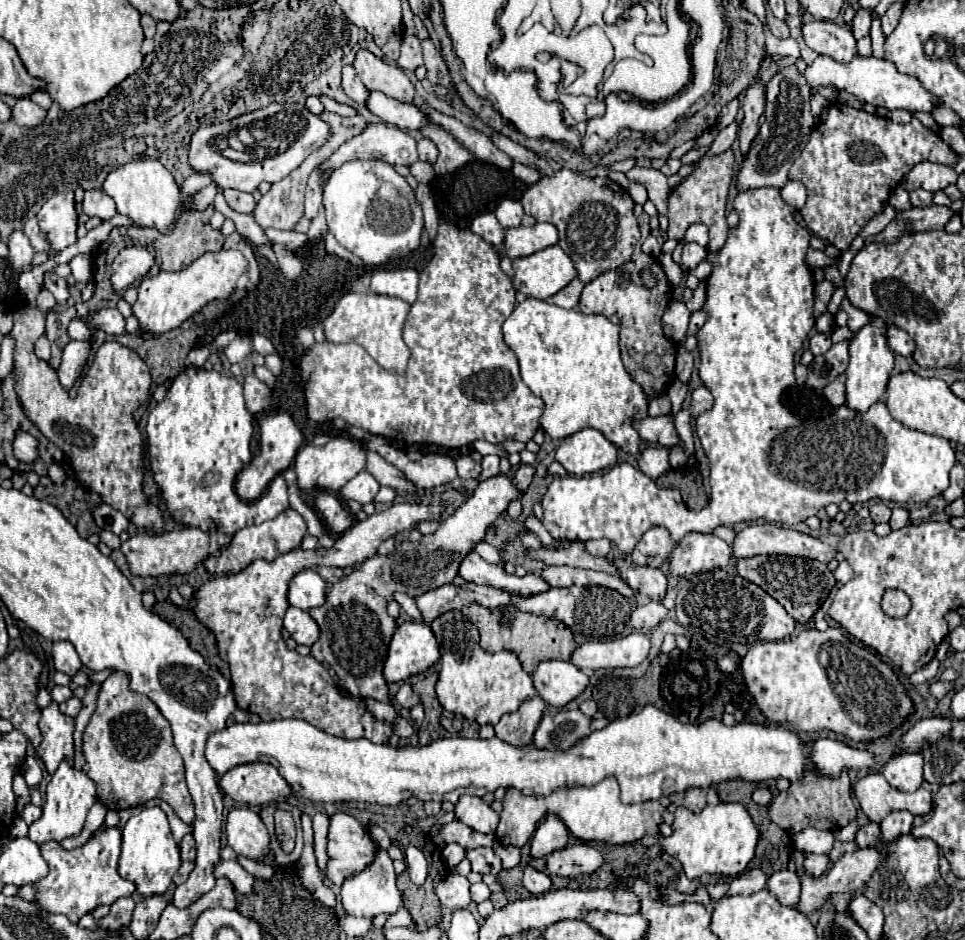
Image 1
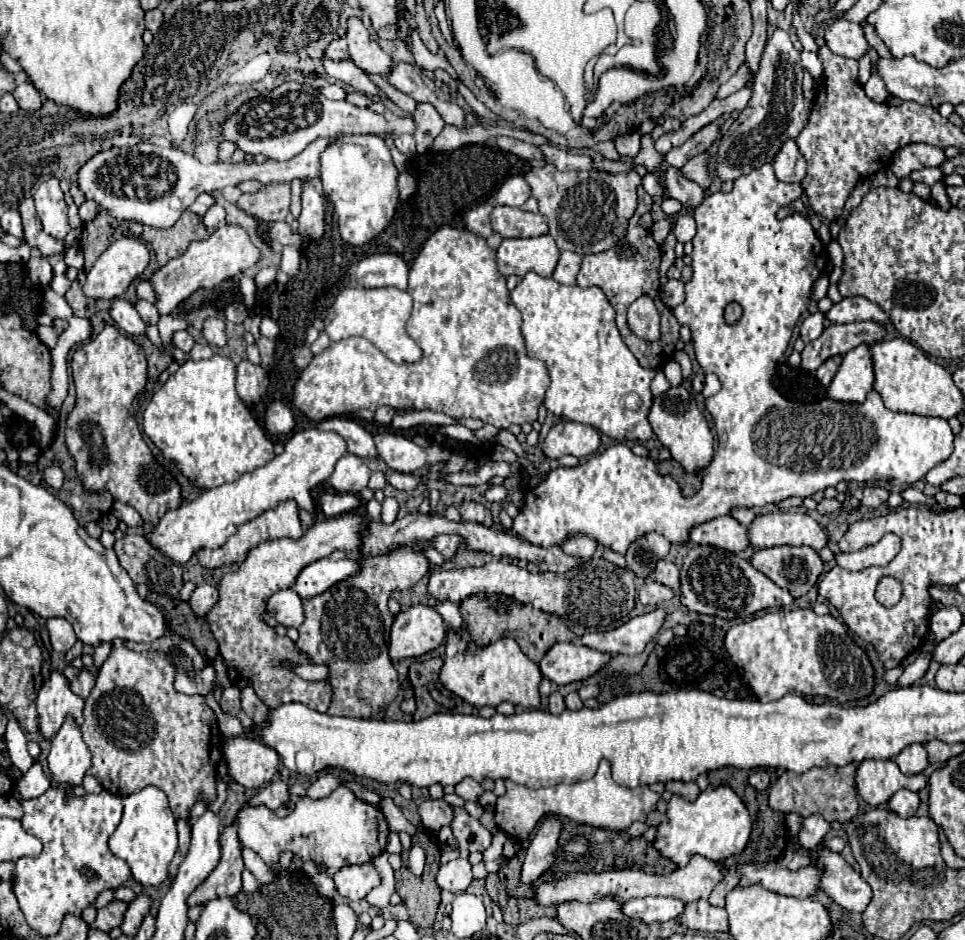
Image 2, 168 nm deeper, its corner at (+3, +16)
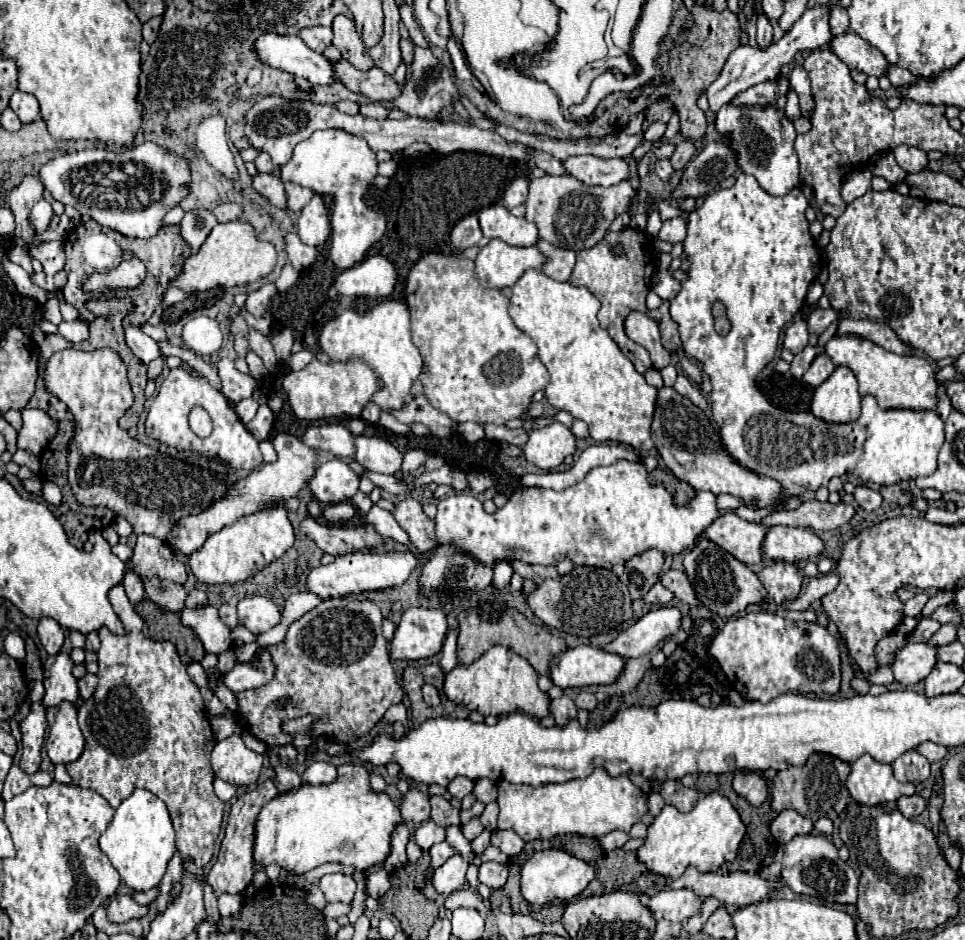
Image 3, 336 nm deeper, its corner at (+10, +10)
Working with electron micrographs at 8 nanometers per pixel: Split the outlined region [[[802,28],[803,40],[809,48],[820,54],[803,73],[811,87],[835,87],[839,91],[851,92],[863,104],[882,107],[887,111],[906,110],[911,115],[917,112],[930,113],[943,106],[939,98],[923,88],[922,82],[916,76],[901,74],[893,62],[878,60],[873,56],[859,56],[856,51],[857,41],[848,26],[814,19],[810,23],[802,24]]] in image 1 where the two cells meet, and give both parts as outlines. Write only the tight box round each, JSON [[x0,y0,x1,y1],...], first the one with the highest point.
[[802,19,858,63],[803,55,943,115]]

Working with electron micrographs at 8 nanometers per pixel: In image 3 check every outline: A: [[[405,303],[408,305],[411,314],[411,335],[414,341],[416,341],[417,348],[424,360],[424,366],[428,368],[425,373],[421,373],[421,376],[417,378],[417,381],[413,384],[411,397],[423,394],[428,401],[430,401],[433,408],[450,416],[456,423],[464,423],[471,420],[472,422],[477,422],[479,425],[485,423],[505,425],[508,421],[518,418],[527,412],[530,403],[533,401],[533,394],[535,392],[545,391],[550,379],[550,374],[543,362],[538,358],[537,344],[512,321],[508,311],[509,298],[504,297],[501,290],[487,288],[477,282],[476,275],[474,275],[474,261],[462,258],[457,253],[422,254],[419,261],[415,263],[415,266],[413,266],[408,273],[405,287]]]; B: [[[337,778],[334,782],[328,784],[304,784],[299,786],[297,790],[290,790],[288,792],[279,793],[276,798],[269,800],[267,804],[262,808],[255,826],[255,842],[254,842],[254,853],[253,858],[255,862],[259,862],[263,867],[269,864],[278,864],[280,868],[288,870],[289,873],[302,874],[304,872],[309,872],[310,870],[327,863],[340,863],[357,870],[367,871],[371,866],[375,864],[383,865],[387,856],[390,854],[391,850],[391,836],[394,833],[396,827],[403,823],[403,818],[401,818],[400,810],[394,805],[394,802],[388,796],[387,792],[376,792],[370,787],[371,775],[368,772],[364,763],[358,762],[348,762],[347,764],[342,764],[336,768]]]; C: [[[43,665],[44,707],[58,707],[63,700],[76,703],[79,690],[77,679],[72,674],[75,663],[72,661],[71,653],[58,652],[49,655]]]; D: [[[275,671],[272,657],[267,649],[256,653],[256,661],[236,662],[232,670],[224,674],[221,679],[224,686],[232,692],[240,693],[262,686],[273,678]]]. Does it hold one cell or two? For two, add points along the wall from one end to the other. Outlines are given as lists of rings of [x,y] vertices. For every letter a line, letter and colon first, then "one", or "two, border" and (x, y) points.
A: one
B: one
C: one
D: one

